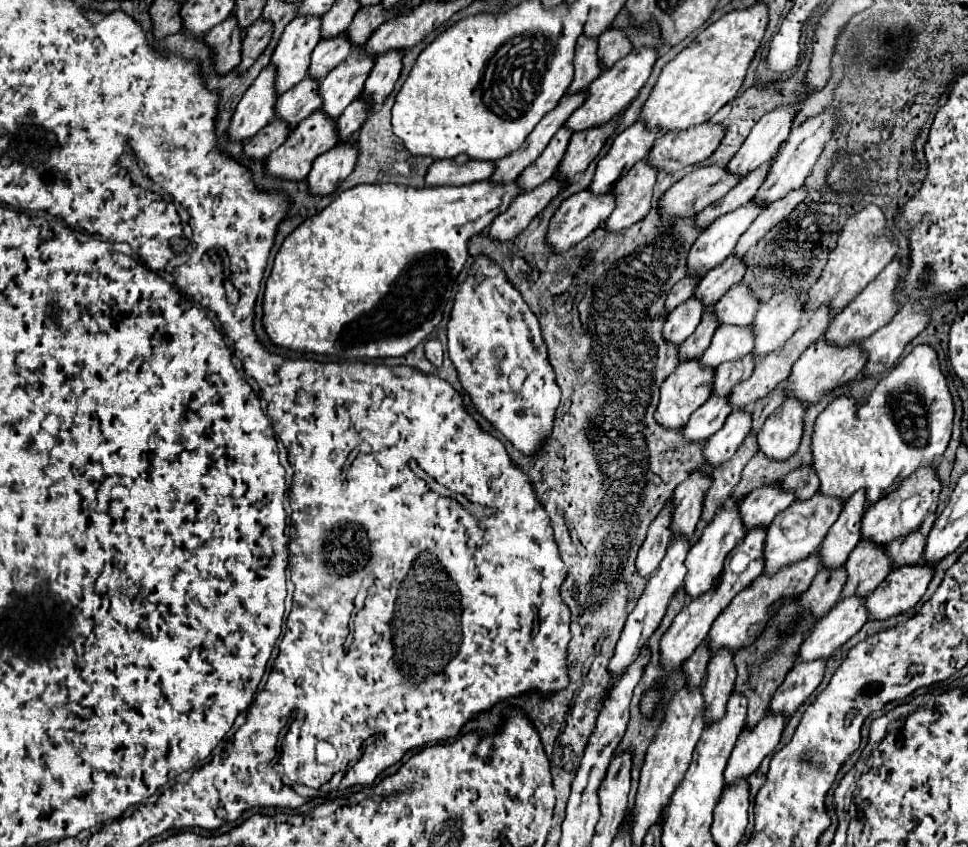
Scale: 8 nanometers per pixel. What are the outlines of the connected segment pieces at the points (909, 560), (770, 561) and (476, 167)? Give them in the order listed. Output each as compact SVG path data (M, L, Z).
M914 531L902 539L894 539L894 543L886 545L886 555L892 559L892 567L908 567L916 565L920 561L920 555L924 551L926 539L920 535L920 531Z
M814 495L812 499L802 501L802 503L794 501L788 509L778 513L766 533L764 575L774 575L782 567L798 563L810 557L812 553L816 553L822 539L826 537L826 531L834 525L834 519L838 519L840 511L842 511L842 503L838 499L832 499L826 495Z
M458 155L458 159L434 161L426 171L428 187L448 187L448 185L470 185L478 181L486 181L492 175L494 163L478 163L468 159L466 155Z

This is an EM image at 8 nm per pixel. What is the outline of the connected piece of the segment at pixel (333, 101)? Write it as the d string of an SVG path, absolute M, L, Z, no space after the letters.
M356 47L346 63L338 65L330 75L326 75L320 83L318 95L322 97L322 111L334 121L338 119L344 109L358 99L362 93L364 79L368 77L370 69L374 65L374 59L366 55L364 47Z

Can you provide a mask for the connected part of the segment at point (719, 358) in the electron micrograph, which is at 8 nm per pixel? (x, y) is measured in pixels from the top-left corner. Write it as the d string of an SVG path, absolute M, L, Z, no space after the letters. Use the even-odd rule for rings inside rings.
M724 325L718 327L710 347L704 351L704 355L698 359L702 367L716 369L724 361L742 359L754 349L754 335L752 327L732 327Z

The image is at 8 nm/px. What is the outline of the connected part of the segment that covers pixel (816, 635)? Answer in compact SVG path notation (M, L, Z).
M850 597L838 601L828 615L824 615L814 631L804 639L796 663L808 663L814 659L828 659L832 653L842 647L850 637L854 637L862 625L868 621L864 601L858 597Z

